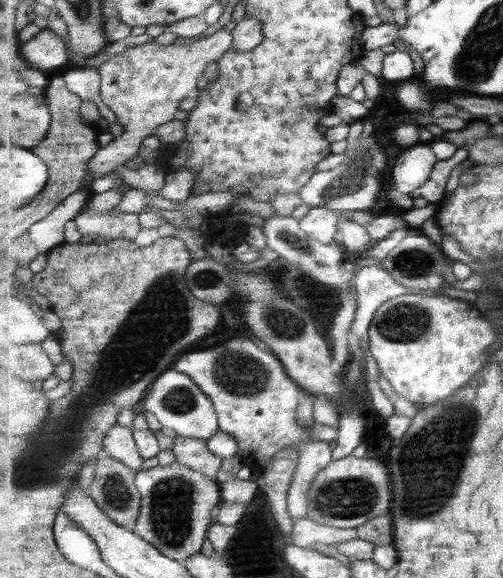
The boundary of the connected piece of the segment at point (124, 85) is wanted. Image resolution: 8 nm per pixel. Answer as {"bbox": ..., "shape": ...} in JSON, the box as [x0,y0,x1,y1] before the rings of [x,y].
{"bbox":[80,29,235,190],"shape":[[[221,29],[213,36],[204,36],[193,44],[167,46],[155,44],[154,41],[129,48],[127,52],[117,54],[113,60],[100,66],[103,98],[118,115],[123,130],[89,162],[80,189],[92,190],[97,181],[125,167],[127,162],[139,155],[141,144],[147,136],[154,136],[159,126],[177,118],[183,100],[199,96],[199,80],[205,77],[209,64],[221,61],[235,46],[233,32],[235,30]]]}

